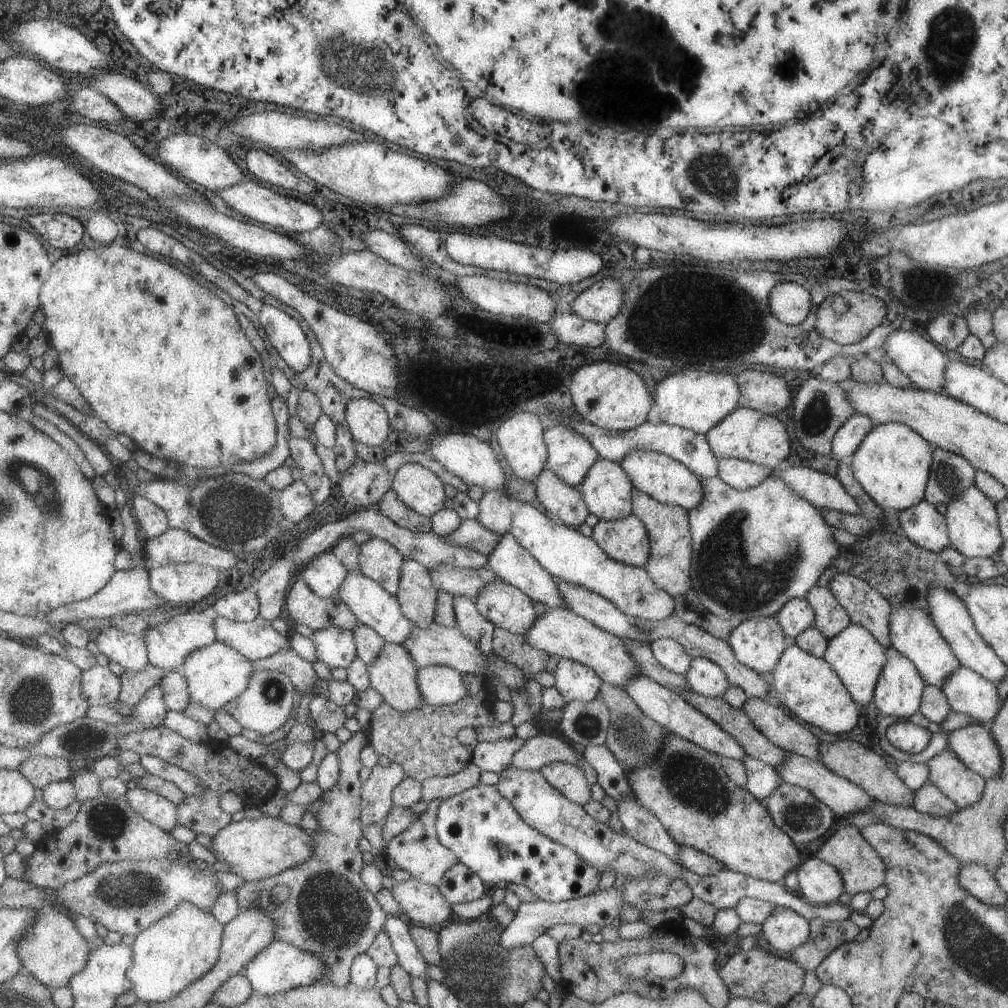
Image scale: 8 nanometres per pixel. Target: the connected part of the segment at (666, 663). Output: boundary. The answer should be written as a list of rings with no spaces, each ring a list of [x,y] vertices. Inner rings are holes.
[[[660,638],[650,641],[649,648],[655,660],[669,672],[686,676],[692,659],[683,647],[670,638]]]

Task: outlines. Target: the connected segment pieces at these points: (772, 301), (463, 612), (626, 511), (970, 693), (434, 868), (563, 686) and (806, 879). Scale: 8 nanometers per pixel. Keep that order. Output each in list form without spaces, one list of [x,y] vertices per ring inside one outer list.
[[[775,284],[768,294],[769,313],[782,324],[800,324],[809,312],[810,299],[807,290],[799,284]]]
[[[467,596],[455,598],[455,616],[457,616],[457,628],[487,654],[495,653],[494,632],[498,627],[477,608],[476,599]]]
[[[600,459],[587,472],[579,489],[598,521],[622,520],[632,515],[633,482],[617,463]]]
[[[964,666],[949,674],[940,689],[951,711],[965,714],[980,725],[989,726],[1002,703],[993,682]]]
[[[438,798],[428,803],[425,812],[420,814],[419,820],[399,836],[395,836],[384,851],[391,863],[409,873],[412,879],[440,887],[443,878],[451,867],[461,863],[458,856],[442,844],[438,838],[438,808],[441,801]]]
[[[568,658],[558,659],[552,675],[553,686],[568,703],[573,700],[589,702],[599,695],[599,688],[602,686],[602,679],[594,669]]]
[[[817,857],[809,858],[798,865],[795,872],[798,880],[797,894],[813,904],[831,904],[843,892],[839,872]]]

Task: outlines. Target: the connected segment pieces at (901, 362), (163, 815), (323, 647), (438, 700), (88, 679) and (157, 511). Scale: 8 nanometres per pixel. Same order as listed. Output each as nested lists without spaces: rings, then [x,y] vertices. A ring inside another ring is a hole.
[[[896,329],[884,338],[884,342],[880,345],[880,348],[891,364],[911,380],[913,387],[923,391],[936,392],[937,394],[941,394],[941,396],[949,398],[949,394],[943,388],[943,384],[945,384],[943,370],[945,370],[948,358],[933,342],[921,338],[915,332]]]
[[[137,786],[128,791],[127,799],[145,820],[153,822],[166,832],[171,833],[179,825],[179,808],[166,797]]]
[[[332,627],[313,632],[313,644],[317,649],[317,658],[330,669],[349,669],[358,658],[358,642],[354,632]]]
[[[449,666],[421,667],[418,680],[428,706],[451,705],[469,696],[465,675]]]
[[[96,665],[91,671],[85,671],[82,681],[83,695],[90,706],[114,705],[122,694],[122,678],[111,668]]]
[[[130,495],[129,505],[135,513],[138,526],[145,529],[149,538],[158,538],[170,530],[170,521],[167,514],[157,504],[140,495]]]

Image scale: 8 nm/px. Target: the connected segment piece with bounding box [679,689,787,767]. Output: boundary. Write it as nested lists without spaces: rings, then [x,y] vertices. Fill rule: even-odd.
[[[690,689],[679,692],[679,698],[683,698],[687,704],[691,704],[695,710],[699,710],[713,724],[717,724],[723,732],[727,732],[731,738],[735,738],[746,755],[772,767],[781,764],[781,760],[787,756],[787,752],[771,744],[755,728],[743,710],[733,708],[721,697],[701,696]]]

